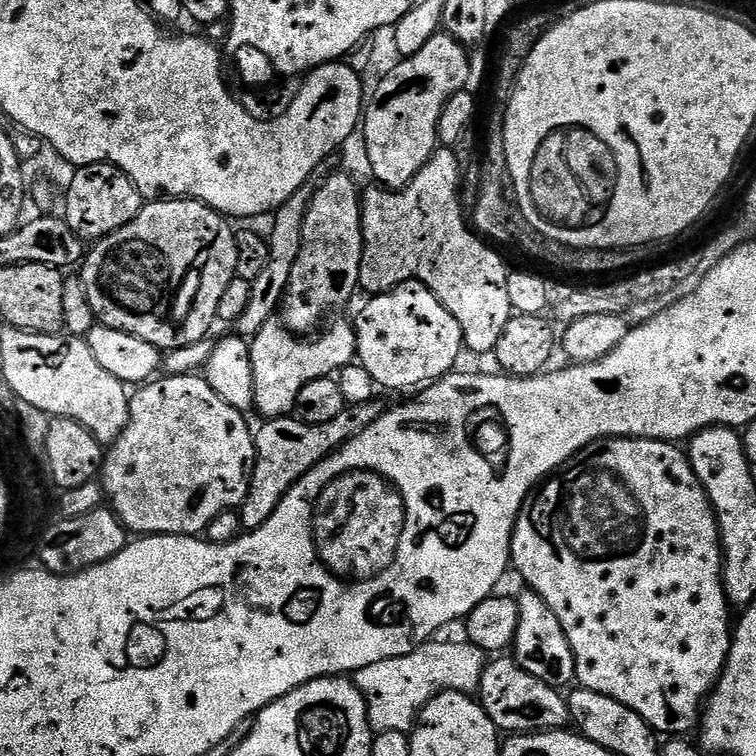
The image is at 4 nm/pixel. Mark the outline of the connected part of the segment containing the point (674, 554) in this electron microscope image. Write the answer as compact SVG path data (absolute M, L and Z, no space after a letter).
M629 436L597 440L595 444L586 446L565 467L543 481L539 491L522 506L512 535L510 561L511 567L517 568L521 578L528 583L527 587L540 595L546 606L558 616L573 651L579 687L606 694L622 702L622 706L630 706L630 710L642 717L653 732L669 732L667 735L672 738L697 731L702 720L702 709L724 672L734 635L734 620L728 617L730 605L724 593L724 554L716 512L694 474L692 463L681 449L679 452L676 448L679 447L675 443L666 440L632 440Z

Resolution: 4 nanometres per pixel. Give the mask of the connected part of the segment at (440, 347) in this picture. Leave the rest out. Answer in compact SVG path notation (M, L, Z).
M410 280L391 288L389 292L373 295L369 300L372 301L361 310L360 317L354 320L356 360L374 377L374 382L378 382L381 389L393 388L396 392L404 392L407 388L419 389L447 376L459 365L456 363L460 360L460 352L465 351L462 326L458 318L454 318L454 314L450 314L450 310L438 302L438 298L425 284Z

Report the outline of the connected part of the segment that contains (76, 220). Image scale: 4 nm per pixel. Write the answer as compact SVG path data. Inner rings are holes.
M91 164L73 171L72 181L68 184L68 193L64 196L62 218L86 242L99 242L111 232L122 230L140 213L145 197L134 186L134 182L121 168L112 164Z

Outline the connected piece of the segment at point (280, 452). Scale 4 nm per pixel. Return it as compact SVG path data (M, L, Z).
M379 399L371 400L369 404L353 404L345 406L342 414L334 418L334 422L322 422L322 426L310 426L295 418L264 420L259 432L255 433L256 461L252 471L250 490L238 511L240 521L245 530L262 526L274 514L278 502L289 490L297 484L306 473L318 462L322 462L331 452L342 447L350 438L354 438L370 422L374 422L386 411L385 405L380 405Z

